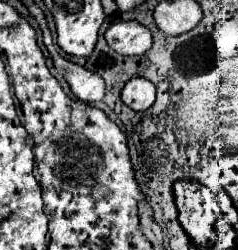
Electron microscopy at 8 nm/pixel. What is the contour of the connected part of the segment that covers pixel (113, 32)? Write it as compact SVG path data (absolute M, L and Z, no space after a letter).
M136 20L114 22L106 30L104 38L112 46L112 50L116 50L118 54L124 54L124 56L140 56L152 46L150 30Z

